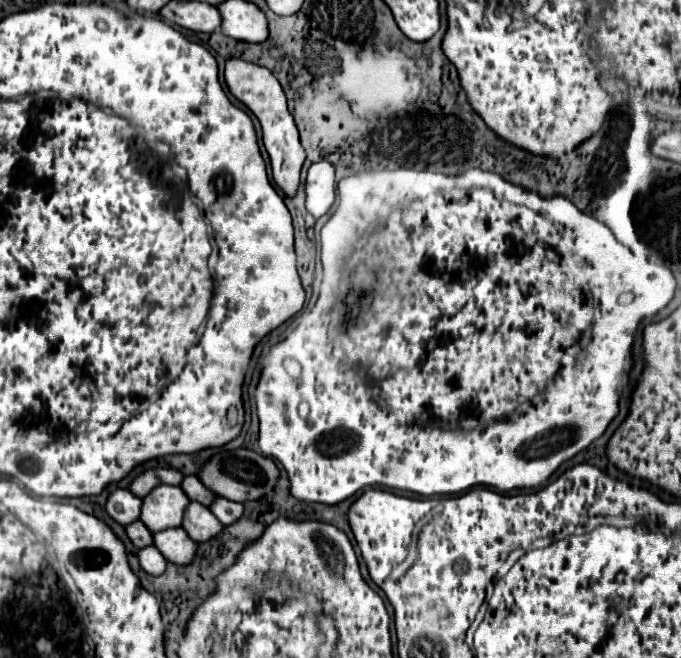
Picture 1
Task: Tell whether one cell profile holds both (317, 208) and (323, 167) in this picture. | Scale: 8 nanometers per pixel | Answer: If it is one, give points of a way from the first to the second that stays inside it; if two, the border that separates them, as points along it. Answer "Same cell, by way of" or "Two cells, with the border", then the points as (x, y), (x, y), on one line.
Same cell, by way of (325, 188)

